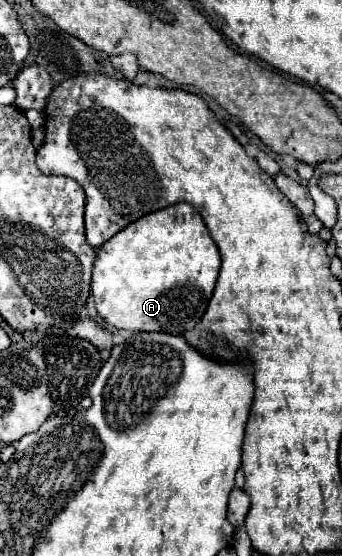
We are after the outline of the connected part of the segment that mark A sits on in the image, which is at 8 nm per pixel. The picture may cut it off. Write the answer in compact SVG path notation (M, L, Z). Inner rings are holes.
M174 204L146 214L98 248L92 296L106 324L132 332L184 334L192 330L212 298L220 272L220 252L190 204Z

